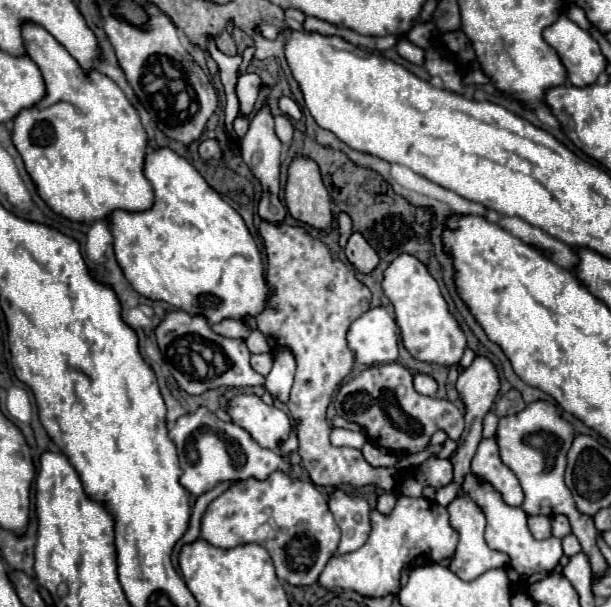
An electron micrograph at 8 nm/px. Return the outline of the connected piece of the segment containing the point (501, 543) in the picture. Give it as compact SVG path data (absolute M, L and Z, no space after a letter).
M467 474L463 478L461 484L463 494L467 494L485 514L487 518L487 526L485 526L485 542L489 548L505 552L509 556L509 566L507 566L507 576L509 580L519 586L519 588L527 588L543 578L547 578L555 566L559 564L559 558L563 556L563 548L561 548L561 538L547 538L547 540L535 540L527 528L527 514L517 508L517 506L509 506L501 494L485 480L477 478L475 474Z

